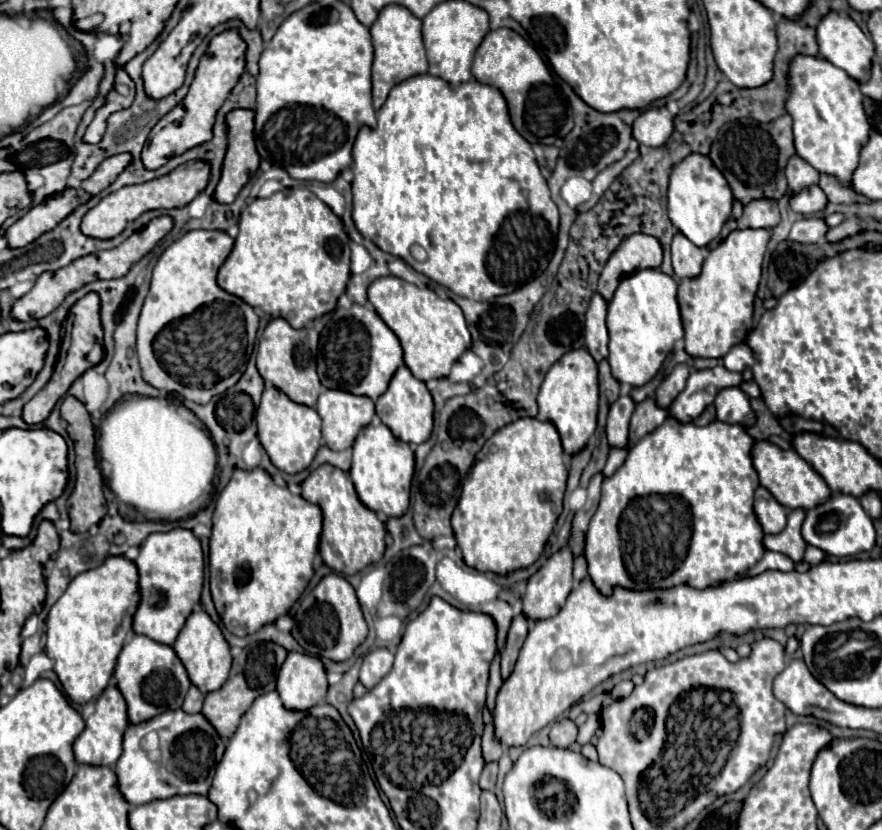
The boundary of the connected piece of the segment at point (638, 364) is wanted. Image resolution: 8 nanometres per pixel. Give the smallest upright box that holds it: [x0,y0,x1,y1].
[608,270,684,388]

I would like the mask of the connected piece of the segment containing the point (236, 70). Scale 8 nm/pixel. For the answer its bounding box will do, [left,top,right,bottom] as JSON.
[142,28,246,170]

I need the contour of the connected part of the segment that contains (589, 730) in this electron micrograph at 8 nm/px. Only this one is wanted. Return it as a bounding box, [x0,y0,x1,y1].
[576,714,600,746]

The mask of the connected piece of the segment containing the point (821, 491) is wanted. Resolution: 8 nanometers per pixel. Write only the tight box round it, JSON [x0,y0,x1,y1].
[752,442,832,508]

